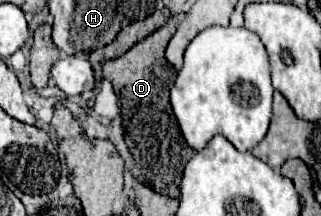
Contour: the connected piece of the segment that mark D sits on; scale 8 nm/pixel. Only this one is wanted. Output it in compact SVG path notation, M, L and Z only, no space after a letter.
M172 18L154 34L132 46L124 56L102 64L102 78L112 82L114 94L118 96L120 102L124 138L126 144L130 146L130 154L136 160L136 166L132 170L134 178L170 198L180 196L182 170L186 162L194 156L194 150L184 142L184 136L180 134L176 116L172 114L168 100L170 80L176 78L176 70L168 66L164 50L176 28L178 20Z

